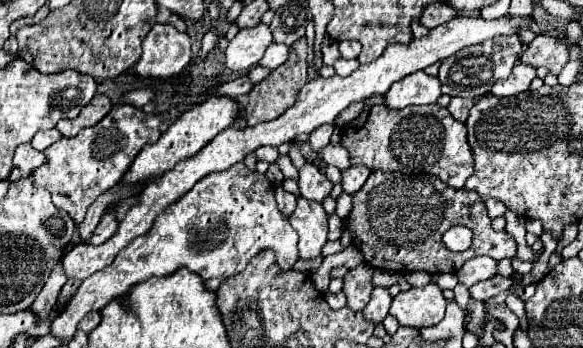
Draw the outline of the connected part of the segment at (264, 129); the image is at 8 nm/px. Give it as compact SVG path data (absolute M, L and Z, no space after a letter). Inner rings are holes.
M455 17L439 27L435 27L429 37L425 39L413 39L409 45L401 45L401 43L395 43L395 45L389 45L385 49L385 53L375 59L373 63L367 63L367 65L361 65L355 73L351 73L349 77L339 77L339 75L333 75L329 79L323 79L323 77L317 77L309 83L305 83L305 87L299 91L297 95L297 101L293 107L289 107L287 113L283 113L281 117L273 119L273 121L267 121L267 123L259 123L255 127L245 127L245 129L237 129L237 127L229 127L227 131L221 131L207 147L203 147L199 151L199 155L193 155L191 159L185 159L181 161L179 165L175 165L169 173L165 173L161 179L155 179L151 183L147 183L147 187L143 189L143 195L141 195L141 201L137 205L133 205L129 209L129 213L125 215L125 219L119 223L119 229L117 233L101 243L101 245L89 245L89 243L79 243L75 245L71 251L67 251L61 259L61 265L63 265L63 271L67 275L67 279L79 279L79 281L85 281L87 277L91 277L93 273L105 269L107 265L111 265L117 257L117 253L121 249L125 249L135 237L141 237L145 235L157 215L161 215L169 205L173 205L175 201L179 201L187 191L191 191L191 187L203 179L205 175L213 173L213 171L225 171L229 169L231 165L239 163L245 159L245 155L253 153L257 147L263 147L263 145L275 145L279 147L281 143L285 141L295 141L297 135L301 133L311 133L313 129L317 129L319 125L325 125L325 123L333 123L333 119L351 103L355 101L363 101L367 99L369 95L373 93L387 93L389 87L409 75L409 73L415 73L415 71L421 71L437 61L443 61L455 53L459 53L461 49L469 47L469 45L475 45L475 43L481 43L485 39L493 39L495 35L511 35L511 33L517 33L519 27L527 27L527 21L525 17L501 17L501 19L493 19L493 21L485 21L485 19L479 19L479 17Z

